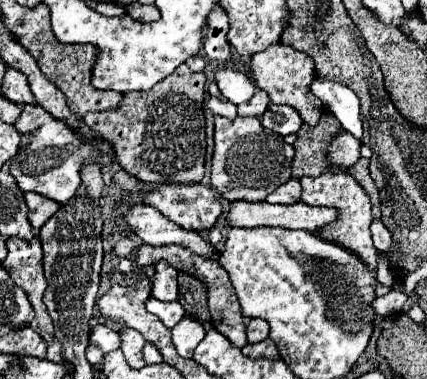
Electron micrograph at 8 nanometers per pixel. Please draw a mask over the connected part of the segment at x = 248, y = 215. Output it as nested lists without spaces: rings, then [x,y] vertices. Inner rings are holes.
[[[237,201],[231,203],[227,221],[233,227],[283,227],[283,229],[303,229],[317,231],[321,225],[337,219],[337,211],[329,207],[309,207],[305,203],[293,205],[271,205],[271,203],[249,203]]]

